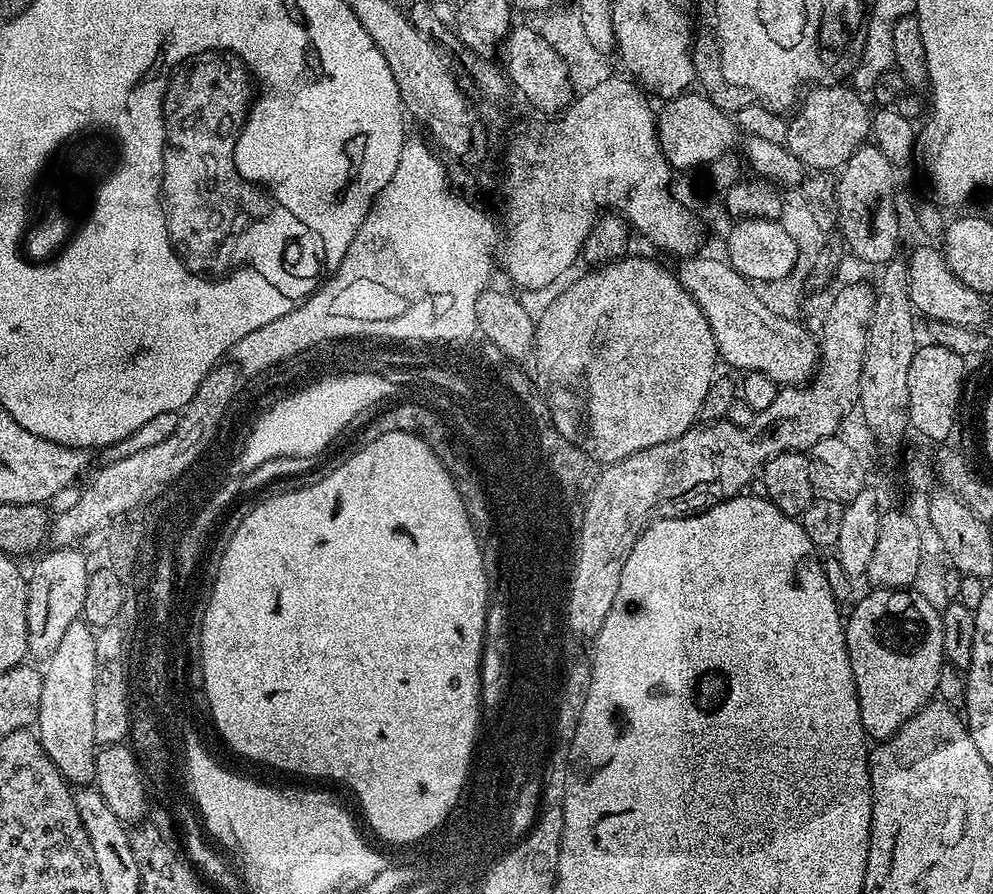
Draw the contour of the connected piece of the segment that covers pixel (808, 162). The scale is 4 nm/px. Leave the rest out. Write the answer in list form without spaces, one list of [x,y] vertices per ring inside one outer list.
[[[843,83],[816,86],[809,92],[812,93],[805,100],[803,97],[798,111],[787,121],[787,148],[795,158],[801,160],[805,169],[817,168],[820,172],[830,168],[840,170],[850,156],[869,139],[872,126],[870,109],[864,105],[860,97],[863,95],[857,89]]]

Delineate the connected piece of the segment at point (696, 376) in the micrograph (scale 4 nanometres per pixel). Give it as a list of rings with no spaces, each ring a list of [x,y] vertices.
[[[628,254],[621,260],[597,267],[595,270],[588,270],[581,280],[576,280],[541,316],[535,321],[536,337],[540,341],[540,360],[552,368],[552,372],[560,372],[560,377],[573,384],[575,389],[588,396],[588,414],[594,419],[592,429],[594,440],[598,442],[598,450],[594,456],[597,461],[605,465],[618,462],[638,450],[646,450],[650,446],[658,446],[662,442],[675,440],[682,434],[686,434],[697,423],[702,402],[706,398],[706,390],[710,390],[714,377],[718,369],[718,353],[714,334],[694,298],[682,286],[679,275],[668,268],[663,268],[656,260],[647,260],[644,256],[634,256]]]

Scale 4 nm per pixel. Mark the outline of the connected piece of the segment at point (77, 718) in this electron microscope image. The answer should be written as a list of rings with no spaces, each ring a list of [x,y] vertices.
[[[83,619],[67,627],[62,642],[46,661],[42,675],[42,706],[34,725],[40,744],[50,762],[58,766],[72,786],[88,786],[96,779],[98,743],[94,730],[94,690],[96,678],[96,639]]]

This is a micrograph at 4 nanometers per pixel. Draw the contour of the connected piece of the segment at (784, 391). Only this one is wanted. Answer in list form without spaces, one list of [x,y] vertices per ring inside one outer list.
[[[862,282],[848,284],[833,298],[822,319],[826,324],[824,356],[817,361],[817,369],[807,385],[781,387],[772,405],[755,413],[756,432],[772,432],[772,453],[807,452],[822,438],[835,435],[842,420],[860,401],[860,358],[864,348],[864,330],[873,317],[875,291]]]

